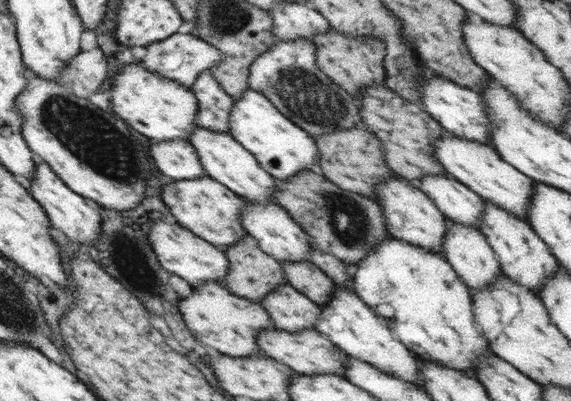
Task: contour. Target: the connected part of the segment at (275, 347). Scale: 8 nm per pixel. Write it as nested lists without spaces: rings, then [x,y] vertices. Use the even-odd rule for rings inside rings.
[[[304,329],[300,333],[288,333],[284,330],[262,331],[256,342],[260,346],[259,351],[268,358],[275,359],[290,370],[302,375],[338,375],[345,378],[346,366],[344,366],[346,352],[340,350],[326,335],[320,334],[315,329]]]

